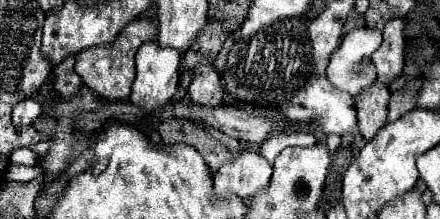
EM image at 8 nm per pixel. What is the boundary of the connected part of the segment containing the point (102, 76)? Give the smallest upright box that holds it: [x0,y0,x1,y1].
[74,18,158,100]

